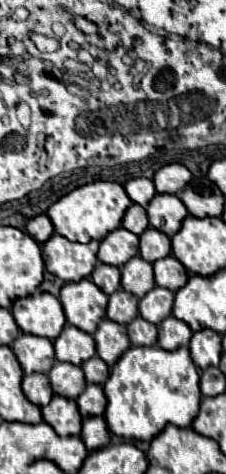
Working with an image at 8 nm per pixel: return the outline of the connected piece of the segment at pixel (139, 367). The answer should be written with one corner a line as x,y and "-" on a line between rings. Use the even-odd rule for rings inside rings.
132,346
132,348
128,348
122,354
122,358
112,366
110,378
104,384
104,394
108,398
104,420
108,424
108,430
120,438
148,440
150,442
156,434
160,434
160,430
164,430
166,424
190,428
192,420
198,414
200,400
202,400
198,382
200,382
200,374
198,374
198,368
188,354
188,348
178,348
172,352
162,350
160,346
150,346
150,348

